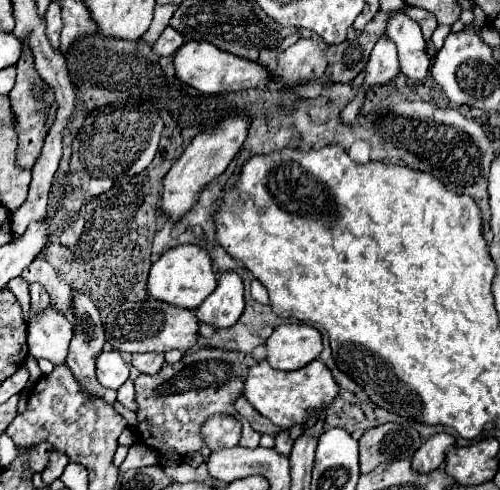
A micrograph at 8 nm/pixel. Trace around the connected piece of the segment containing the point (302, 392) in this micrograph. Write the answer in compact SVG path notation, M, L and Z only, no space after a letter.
M261 360L253 368L249 368L243 396L261 416L269 418L279 428L291 428L293 424L303 424L307 420L309 408L327 406L337 396L337 390L339 386L335 384L329 368L321 360L313 360L313 364L293 372L275 370L267 360Z

